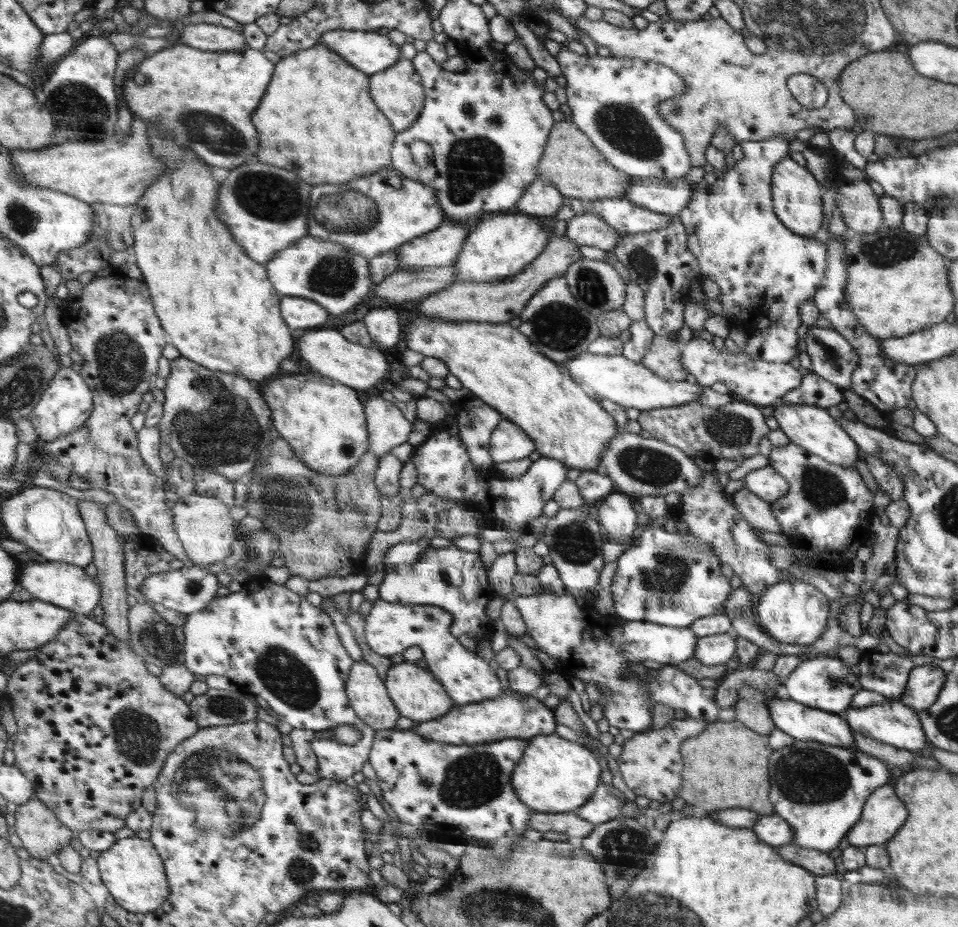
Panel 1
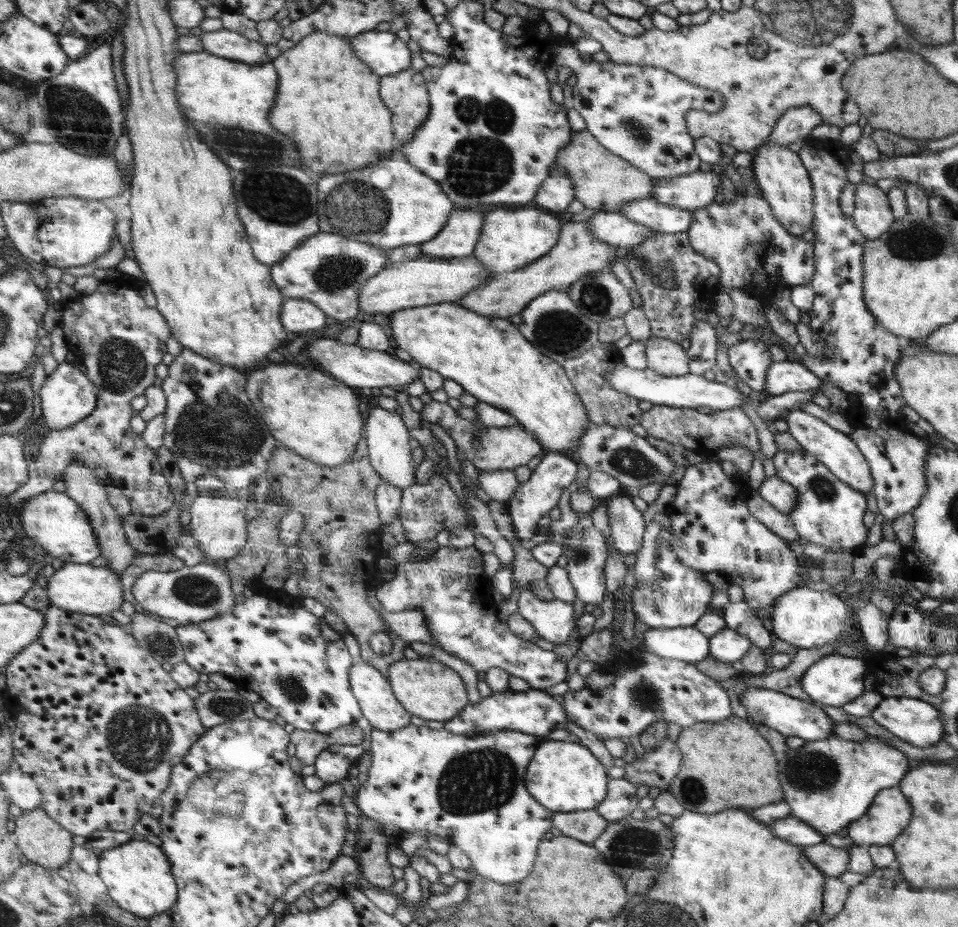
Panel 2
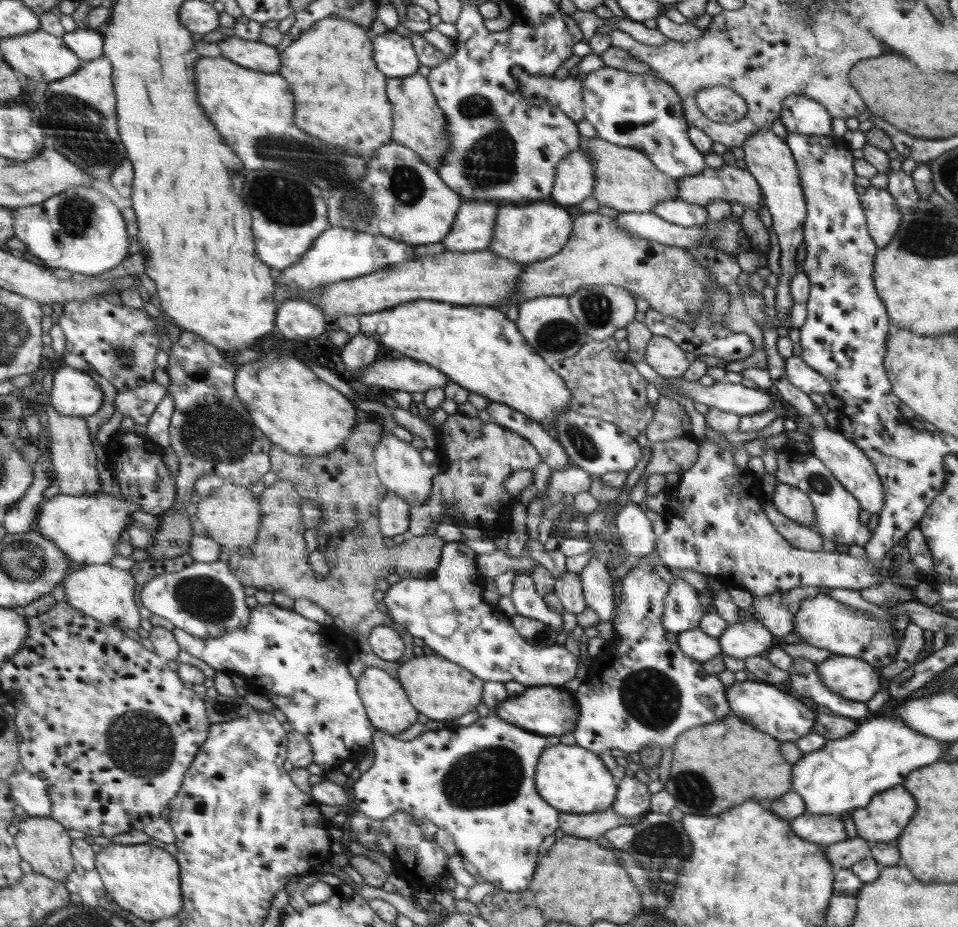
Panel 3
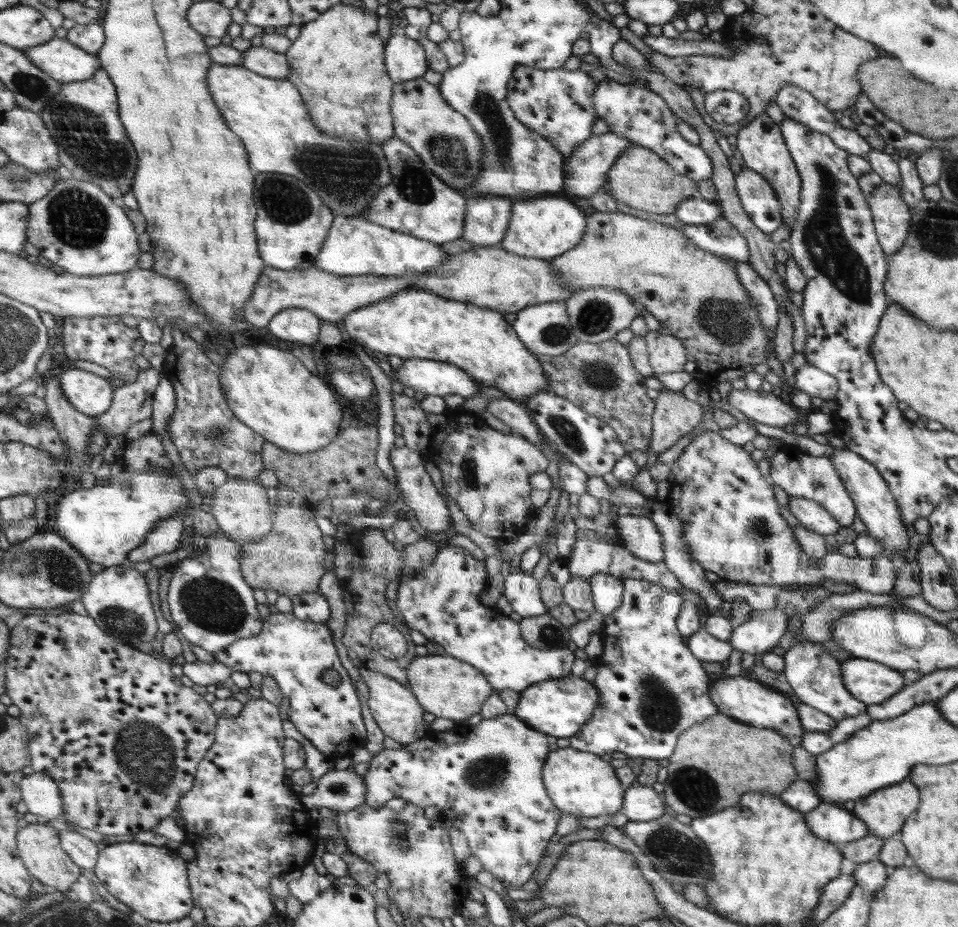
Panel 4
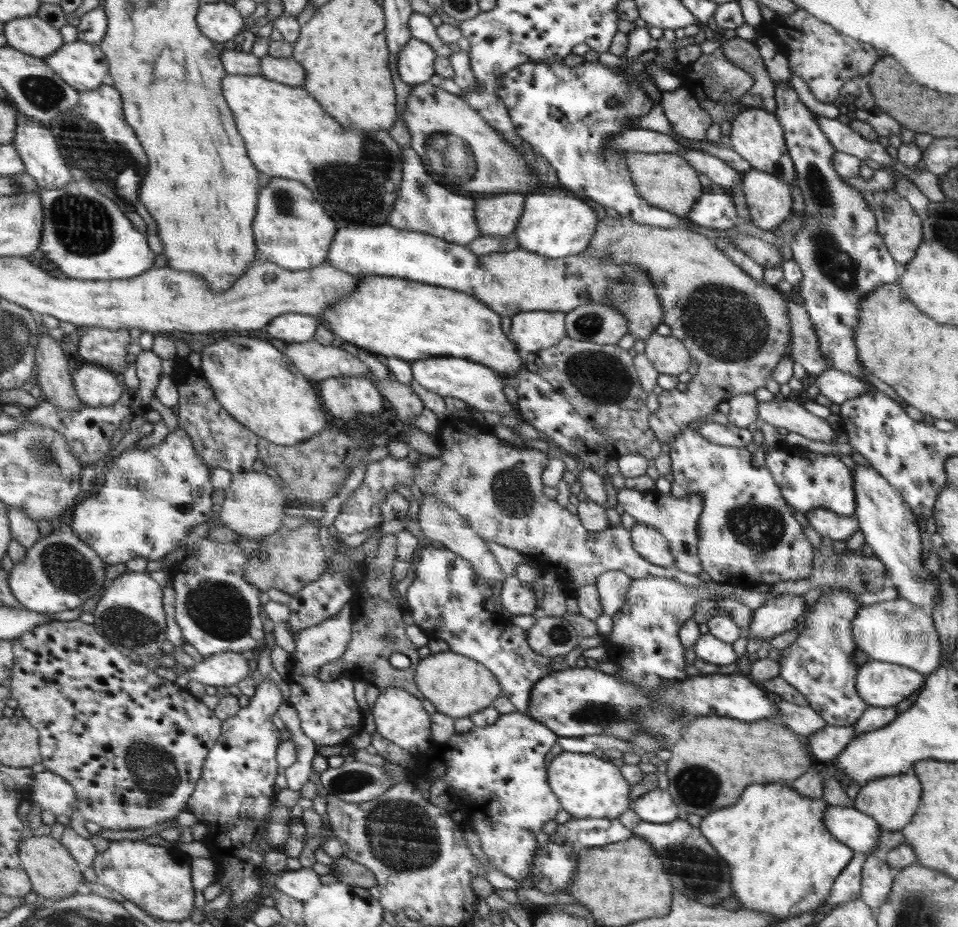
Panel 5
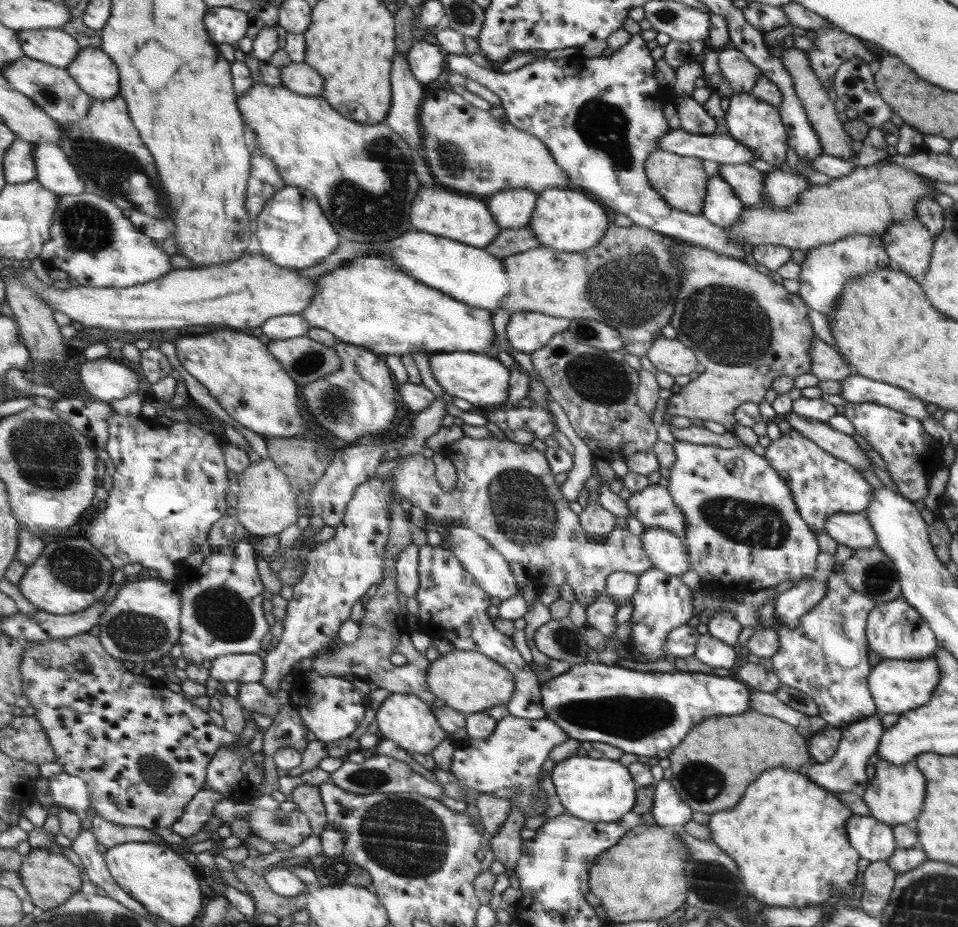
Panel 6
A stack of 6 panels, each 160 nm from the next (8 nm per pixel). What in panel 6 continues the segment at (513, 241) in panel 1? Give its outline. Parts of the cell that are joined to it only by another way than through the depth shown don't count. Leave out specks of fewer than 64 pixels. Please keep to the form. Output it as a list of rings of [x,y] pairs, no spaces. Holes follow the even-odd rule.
[[[554,187],[538,193],[538,204],[527,227],[532,229],[542,247],[580,252],[598,245],[605,236],[610,222],[604,209],[598,201],[586,197],[583,191]]]

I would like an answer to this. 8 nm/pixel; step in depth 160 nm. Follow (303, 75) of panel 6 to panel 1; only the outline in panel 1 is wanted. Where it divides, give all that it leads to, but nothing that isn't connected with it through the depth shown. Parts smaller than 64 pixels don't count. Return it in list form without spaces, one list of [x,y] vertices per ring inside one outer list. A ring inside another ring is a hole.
[[[193,24],[184,29],[181,40],[202,50],[224,52],[247,48],[241,33],[216,24]]]

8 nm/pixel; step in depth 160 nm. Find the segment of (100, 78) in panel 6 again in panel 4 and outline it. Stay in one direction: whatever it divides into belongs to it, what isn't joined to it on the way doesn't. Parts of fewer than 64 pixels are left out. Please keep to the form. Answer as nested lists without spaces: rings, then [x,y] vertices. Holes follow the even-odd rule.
[[[57,37],[24,51],[36,66],[63,83],[88,80],[102,69],[98,54],[90,54],[70,39]]]

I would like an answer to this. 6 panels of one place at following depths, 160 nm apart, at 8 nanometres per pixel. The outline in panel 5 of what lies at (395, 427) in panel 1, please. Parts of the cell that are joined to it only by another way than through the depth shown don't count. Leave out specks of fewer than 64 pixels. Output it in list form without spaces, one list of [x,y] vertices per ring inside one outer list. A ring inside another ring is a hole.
[[[424,495],[418,517],[417,523],[427,538],[438,540],[448,550],[454,551],[457,555],[468,559],[468,562],[473,564],[474,570],[488,580],[488,584],[494,586],[496,582],[503,583],[506,580],[506,576],[501,571],[496,557],[490,552],[483,538],[471,529],[467,520],[460,516],[454,508],[446,508],[434,496]]]

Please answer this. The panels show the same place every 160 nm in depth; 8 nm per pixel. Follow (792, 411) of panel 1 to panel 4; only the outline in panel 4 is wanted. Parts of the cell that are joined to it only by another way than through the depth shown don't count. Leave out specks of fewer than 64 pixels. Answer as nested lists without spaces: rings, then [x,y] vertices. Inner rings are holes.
[[[835,449],[834,454],[829,457],[835,464],[836,471],[840,474],[840,479],[846,484],[850,491],[851,498],[855,500],[856,507],[859,508],[860,518],[866,525],[866,534],[876,537],[884,546],[885,554],[891,550],[906,550],[908,548],[908,537],[906,530],[908,526],[903,523],[903,512],[900,511],[896,498],[891,494],[887,480],[879,474],[872,463],[867,462],[856,452],[847,449]]]

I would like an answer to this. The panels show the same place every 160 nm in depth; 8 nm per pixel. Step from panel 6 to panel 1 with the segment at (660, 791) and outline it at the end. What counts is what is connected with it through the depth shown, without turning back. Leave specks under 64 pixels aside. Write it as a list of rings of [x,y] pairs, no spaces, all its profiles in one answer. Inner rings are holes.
[[[600,783],[594,796],[586,805],[576,810],[577,815],[592,824],[599,825],[619,816],[622,805],[628,801],[612,784]]]

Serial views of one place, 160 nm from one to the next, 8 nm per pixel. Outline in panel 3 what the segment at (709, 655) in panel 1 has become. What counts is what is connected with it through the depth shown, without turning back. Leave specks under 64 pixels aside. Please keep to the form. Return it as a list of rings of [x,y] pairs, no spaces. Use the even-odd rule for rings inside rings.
[[[752,619],[730,625],[719,636],[719,642],[724,654],[745,659],[754,655],[765,655],[772,646],[773,636],[762,622]]]

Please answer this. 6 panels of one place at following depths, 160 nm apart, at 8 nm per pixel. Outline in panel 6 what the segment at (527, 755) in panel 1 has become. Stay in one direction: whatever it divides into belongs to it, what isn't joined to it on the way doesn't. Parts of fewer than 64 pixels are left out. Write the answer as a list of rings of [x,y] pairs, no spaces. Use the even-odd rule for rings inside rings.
[[[572,755],[555,764],[551,771],[551,778],[560,798],[560,804],[565,810],[572,816],[590,822],[619,821],[626,812],[634,808],[638,800],[638,796],[634,796],[638,788],[634,786],[628,768],[622,766],[619,760]]]

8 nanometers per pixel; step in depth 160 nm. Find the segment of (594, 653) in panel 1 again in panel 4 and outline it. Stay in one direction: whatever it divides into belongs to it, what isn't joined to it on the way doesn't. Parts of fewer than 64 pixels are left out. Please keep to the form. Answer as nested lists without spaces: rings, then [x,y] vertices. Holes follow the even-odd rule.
[[[512,570],[505,579],[503,595],[514,612],[523,618],[539,617],[547,613],[548,608],[543,602],[539,582],[533,578],[532,573]],[[704,628],[692,634],[691,637],[685,638],[685,641],[691,653],[702,662],[720,662],[720,660],[726,660],[732,652],[731,643],[708,634]]]

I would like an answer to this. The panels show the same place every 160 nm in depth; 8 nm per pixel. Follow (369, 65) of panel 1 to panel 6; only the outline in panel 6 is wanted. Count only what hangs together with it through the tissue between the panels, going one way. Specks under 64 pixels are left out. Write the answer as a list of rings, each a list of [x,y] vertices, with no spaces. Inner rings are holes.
[[[429,40],[416,41],[409,48],[407,61],[414,75],[423,85],[432,85],[444,70],[446,56],[440,52],[438,44],[430,44]]]

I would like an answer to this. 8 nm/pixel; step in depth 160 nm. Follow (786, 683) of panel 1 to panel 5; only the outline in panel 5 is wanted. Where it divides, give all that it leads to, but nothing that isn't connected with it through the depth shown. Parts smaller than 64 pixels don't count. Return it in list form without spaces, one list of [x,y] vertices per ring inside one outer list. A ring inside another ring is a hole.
[[[869,660],[859,668],[855,689],[869,706],[894,707],[924,685],[924,677],[907,666]]]

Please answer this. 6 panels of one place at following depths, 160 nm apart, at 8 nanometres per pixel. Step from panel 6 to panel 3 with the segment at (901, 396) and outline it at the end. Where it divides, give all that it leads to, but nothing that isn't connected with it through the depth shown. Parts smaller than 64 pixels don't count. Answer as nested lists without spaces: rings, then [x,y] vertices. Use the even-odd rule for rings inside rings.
[[[796,355],[785,360],[785,375],[790,384],[808,395],[811,392],[823,394],[831,390],[831,382]]]

